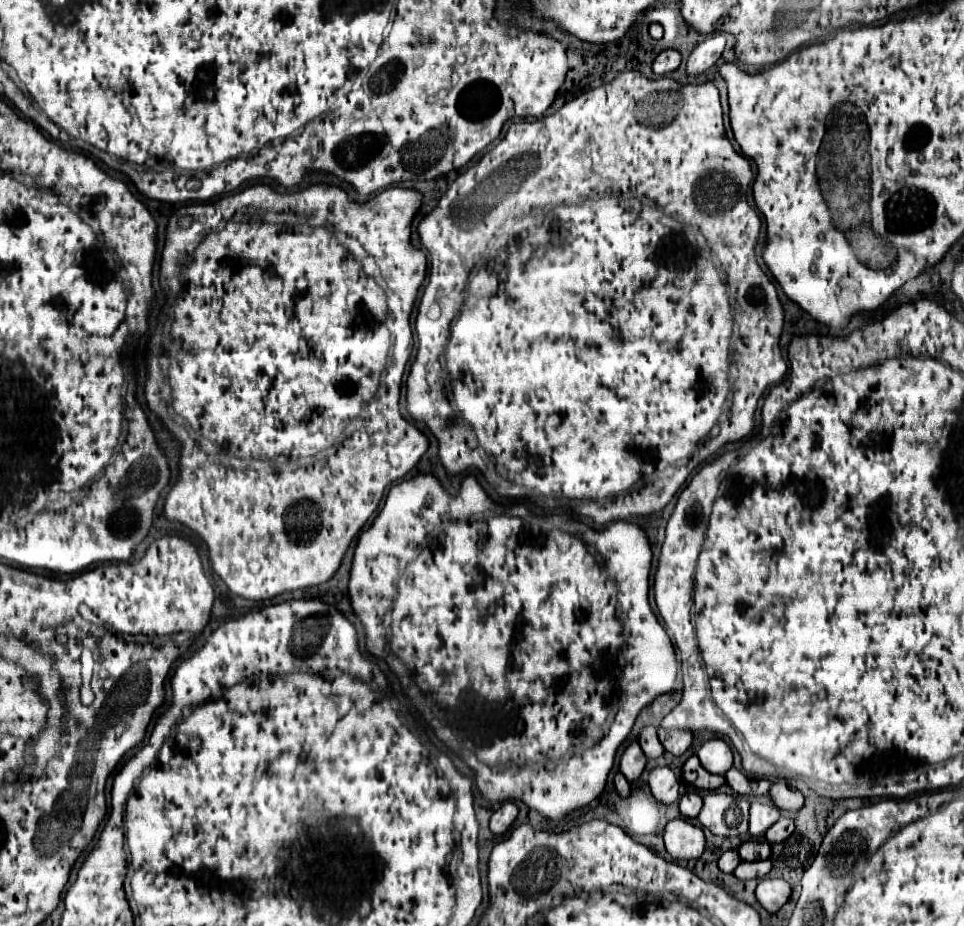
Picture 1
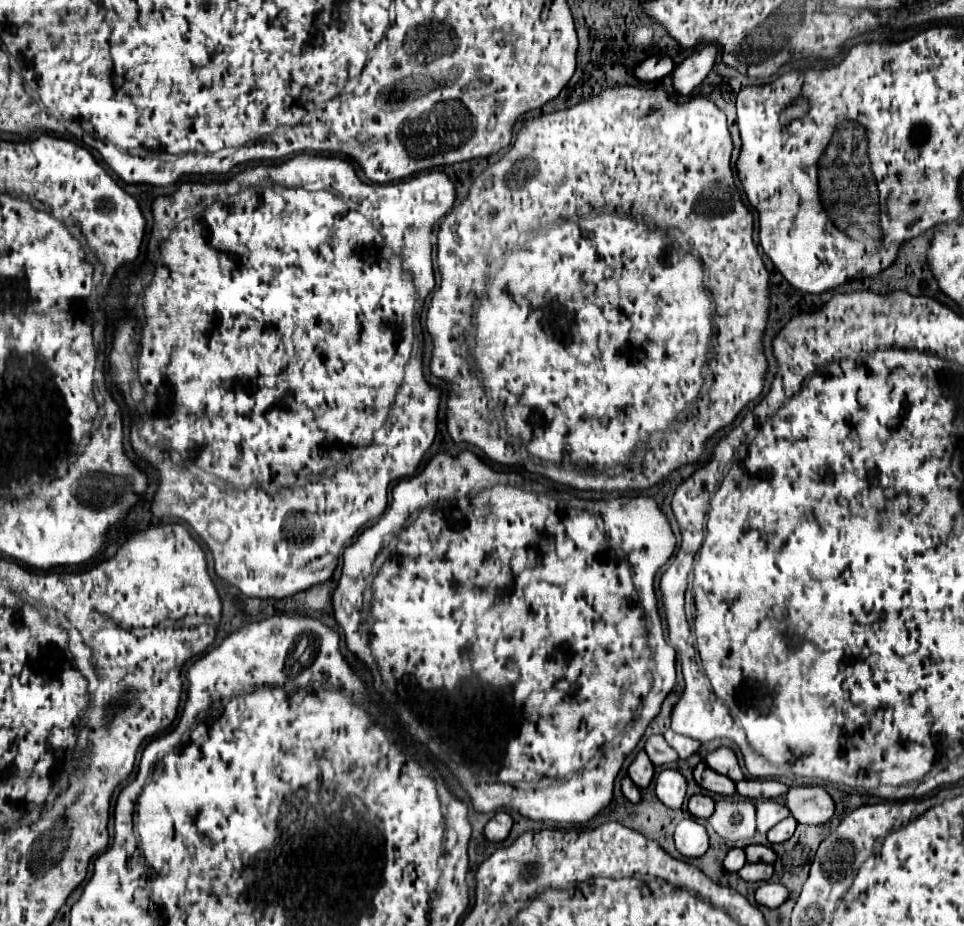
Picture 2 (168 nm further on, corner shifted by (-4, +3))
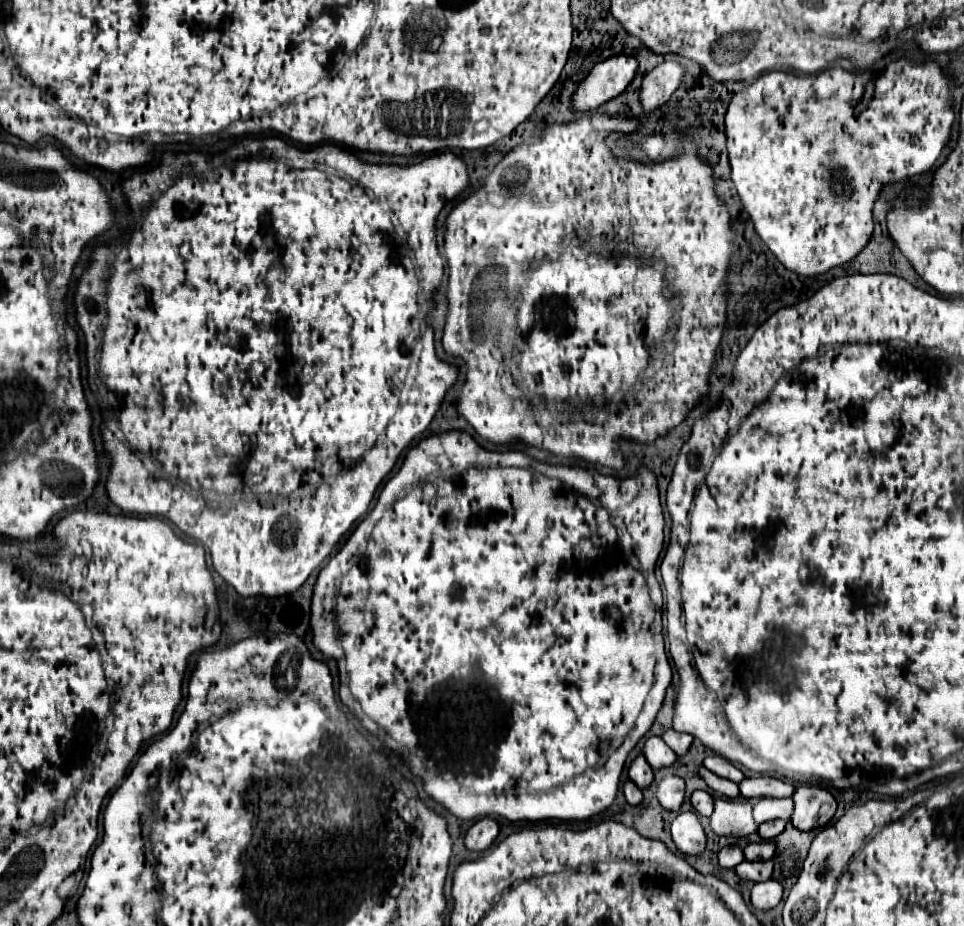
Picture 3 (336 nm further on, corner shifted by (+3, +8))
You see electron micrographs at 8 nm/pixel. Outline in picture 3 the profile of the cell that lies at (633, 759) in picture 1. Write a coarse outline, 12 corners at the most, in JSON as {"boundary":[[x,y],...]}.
{"boundary":[[642,753],[630,763],[628,777],[640,789],[654,779]]}

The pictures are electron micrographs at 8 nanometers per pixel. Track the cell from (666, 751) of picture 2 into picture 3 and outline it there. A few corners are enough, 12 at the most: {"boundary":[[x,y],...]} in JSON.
{"boundary":[[648,737],[642,753],[652,769],[670,767],[676,753],[660,737]]}

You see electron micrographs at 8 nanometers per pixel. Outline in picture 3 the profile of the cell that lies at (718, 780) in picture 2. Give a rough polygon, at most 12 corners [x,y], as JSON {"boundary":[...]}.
{"boundary":[[700,767],[706,785],[726,797],[738,797],[738,785]]}

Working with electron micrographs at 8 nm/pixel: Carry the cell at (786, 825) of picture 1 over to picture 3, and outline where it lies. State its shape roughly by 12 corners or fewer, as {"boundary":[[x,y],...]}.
{"boundary":[[774,819],[758,827],[762,839],[774,839],[784,831],[786,821]]}

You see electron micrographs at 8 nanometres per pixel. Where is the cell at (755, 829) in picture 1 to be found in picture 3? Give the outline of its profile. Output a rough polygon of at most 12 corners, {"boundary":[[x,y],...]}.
{"boundary":[[764,797],[754,803],[754,821],[762,825],[772,819],[788,821],[790,799]]}

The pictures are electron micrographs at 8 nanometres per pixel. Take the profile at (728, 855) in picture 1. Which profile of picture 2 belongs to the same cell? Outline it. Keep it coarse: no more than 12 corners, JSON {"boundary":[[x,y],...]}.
{"boundary":[[743,848],[725,856],[727,872],[739,872],[745,862]]}

